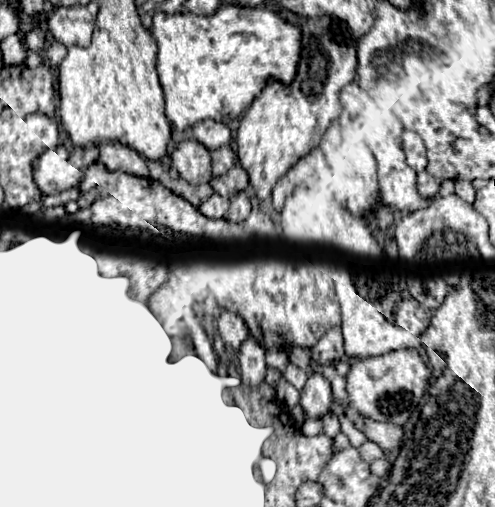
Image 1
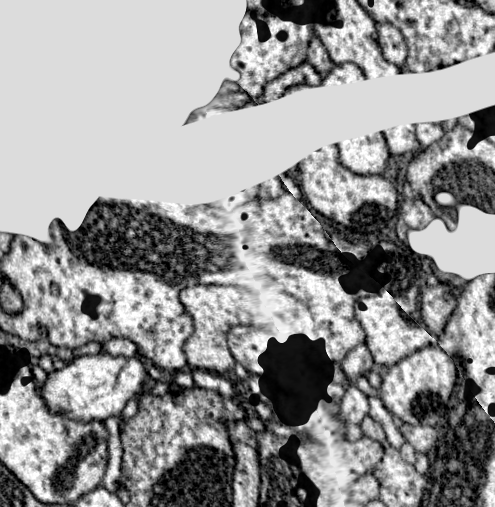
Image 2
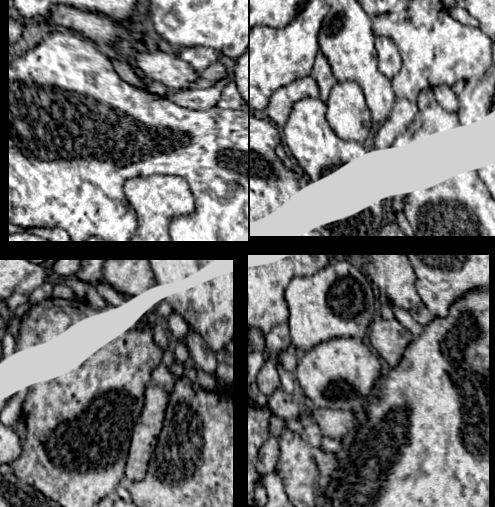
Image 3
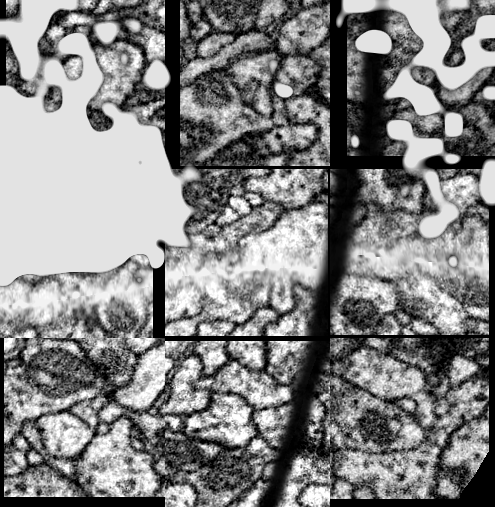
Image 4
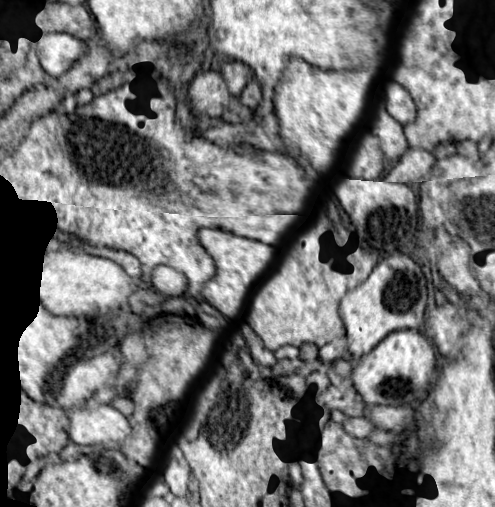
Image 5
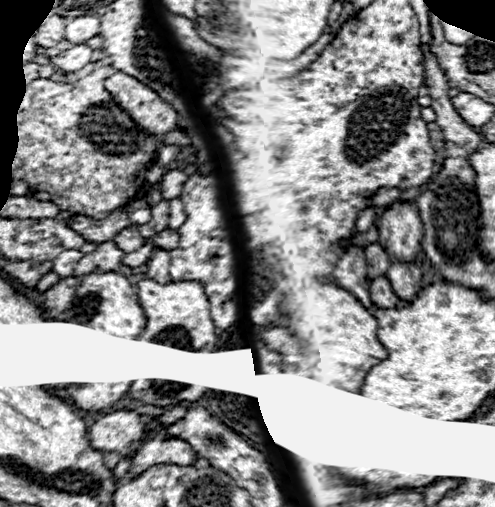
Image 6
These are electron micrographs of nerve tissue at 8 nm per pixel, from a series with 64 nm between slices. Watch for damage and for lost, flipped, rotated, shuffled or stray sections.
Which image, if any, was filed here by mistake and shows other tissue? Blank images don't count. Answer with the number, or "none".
4

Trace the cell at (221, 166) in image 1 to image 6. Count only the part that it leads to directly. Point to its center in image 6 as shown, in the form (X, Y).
(380, 294)

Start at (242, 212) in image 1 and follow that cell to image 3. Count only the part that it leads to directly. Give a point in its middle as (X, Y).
(231, 101)

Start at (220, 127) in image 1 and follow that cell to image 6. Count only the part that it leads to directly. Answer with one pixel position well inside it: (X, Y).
(405, 282)

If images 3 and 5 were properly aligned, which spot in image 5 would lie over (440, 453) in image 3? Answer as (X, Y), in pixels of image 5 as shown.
(474, 466)

